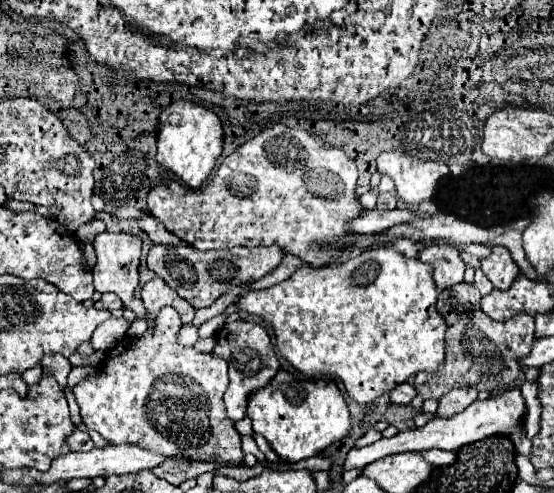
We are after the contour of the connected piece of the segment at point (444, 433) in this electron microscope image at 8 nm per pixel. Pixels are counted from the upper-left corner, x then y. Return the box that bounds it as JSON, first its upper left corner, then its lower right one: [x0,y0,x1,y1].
[344,388,532,470]

